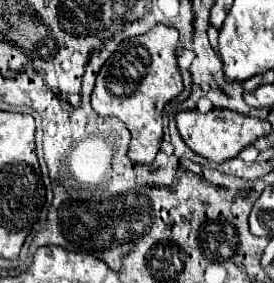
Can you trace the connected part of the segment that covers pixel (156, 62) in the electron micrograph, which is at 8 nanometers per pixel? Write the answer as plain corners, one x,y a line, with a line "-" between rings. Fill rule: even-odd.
157,24
141,36
123,40
97,74
97,82
91,92
93,110
99,116
115,116
125,122
127,130
131,132
127,156
133,162
151,164
155,160
163,138
161,112
171,98
183,92
183,82
177,70
175,56
177,40
179,34
175,28

